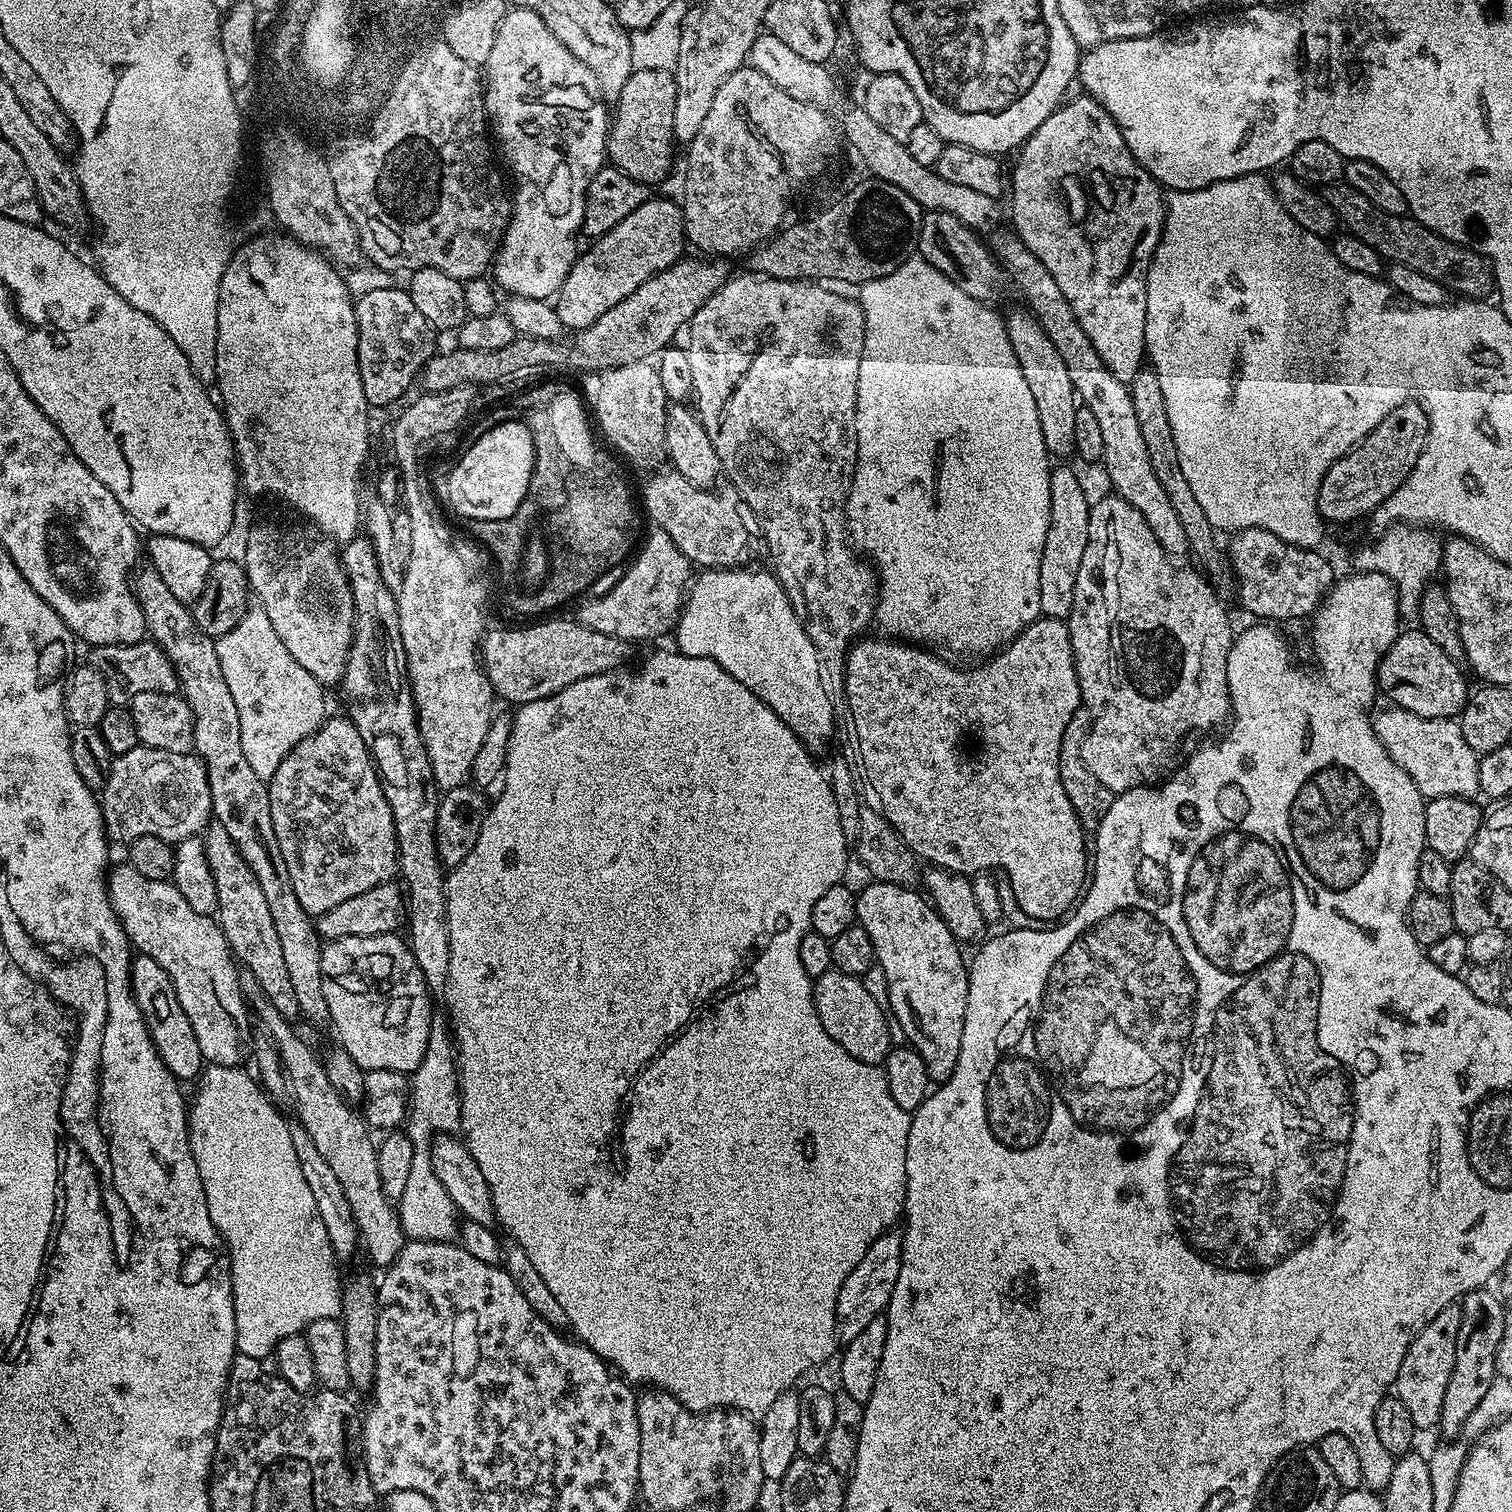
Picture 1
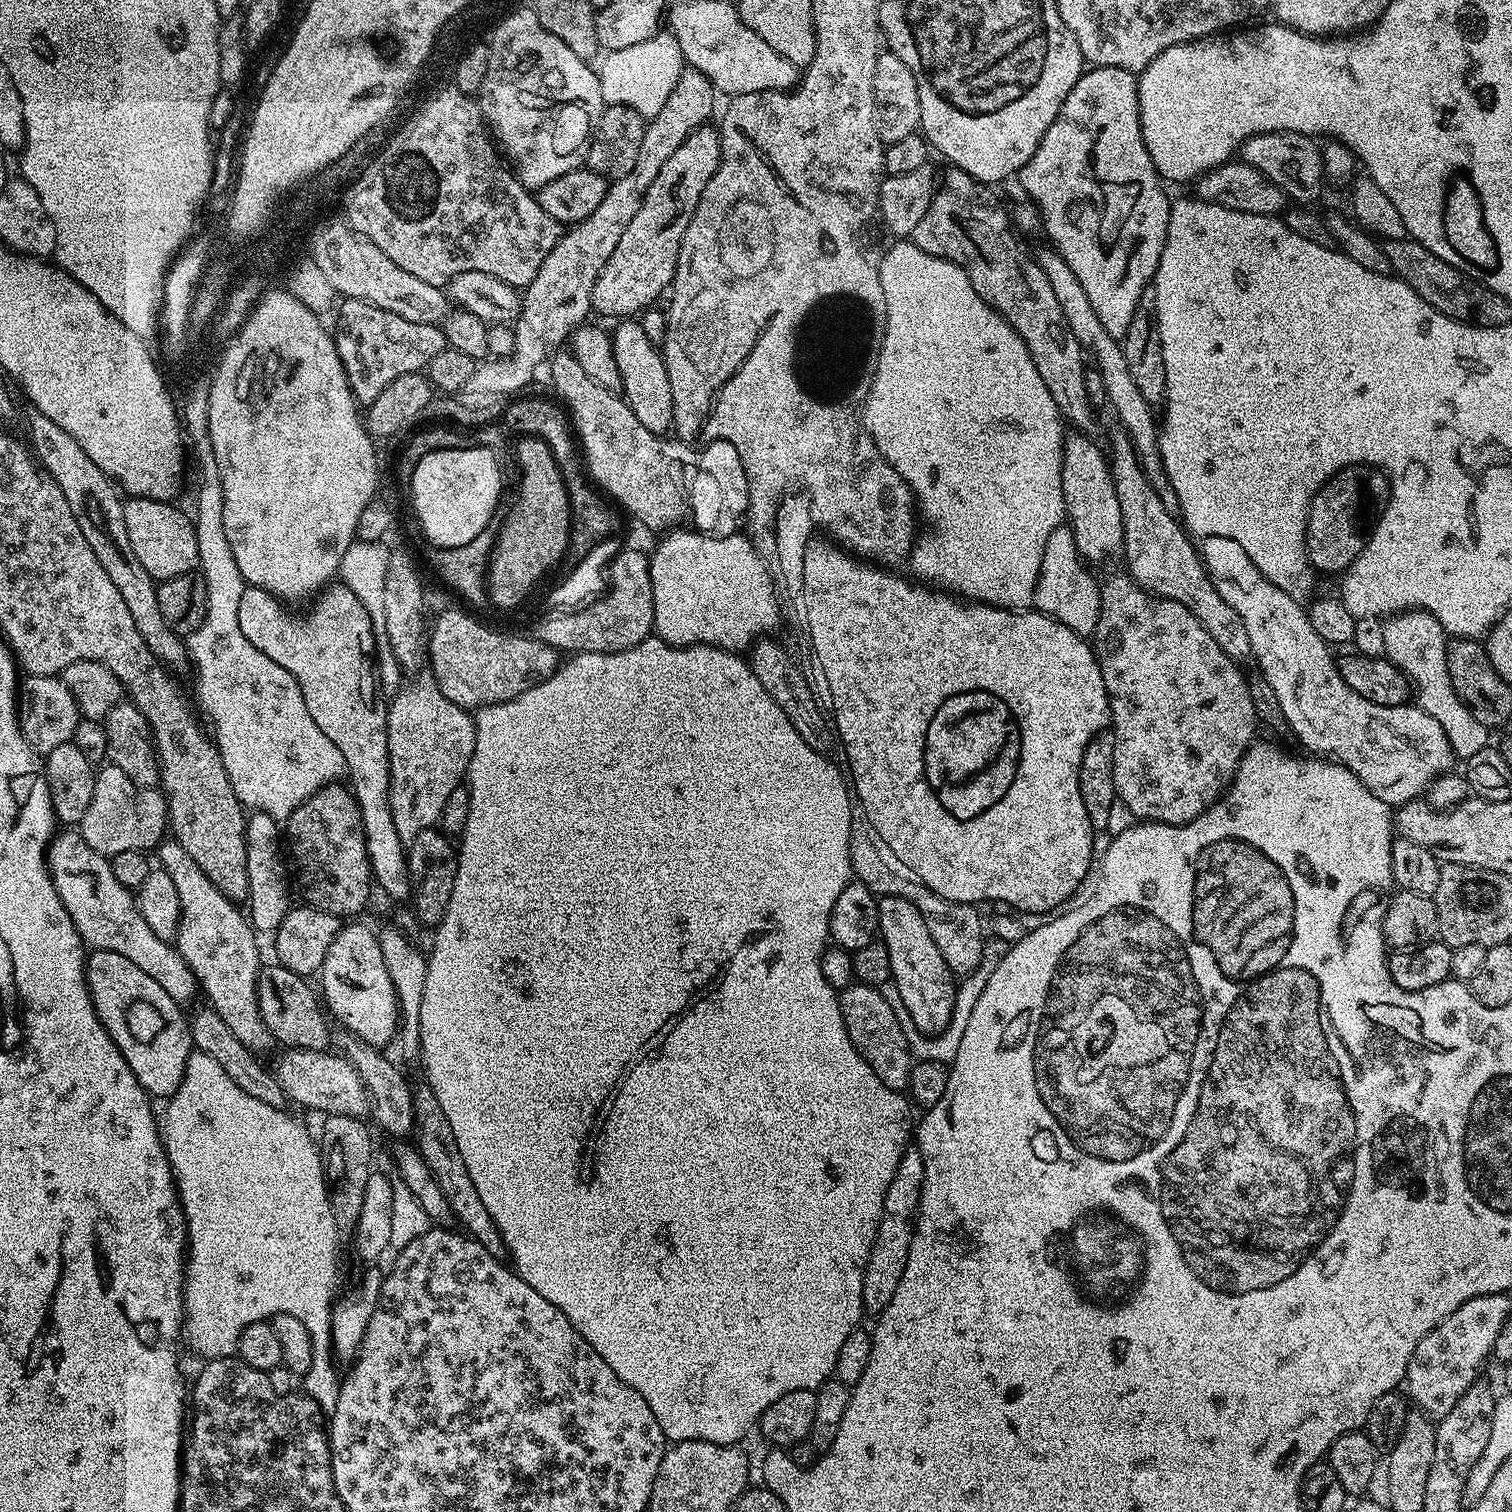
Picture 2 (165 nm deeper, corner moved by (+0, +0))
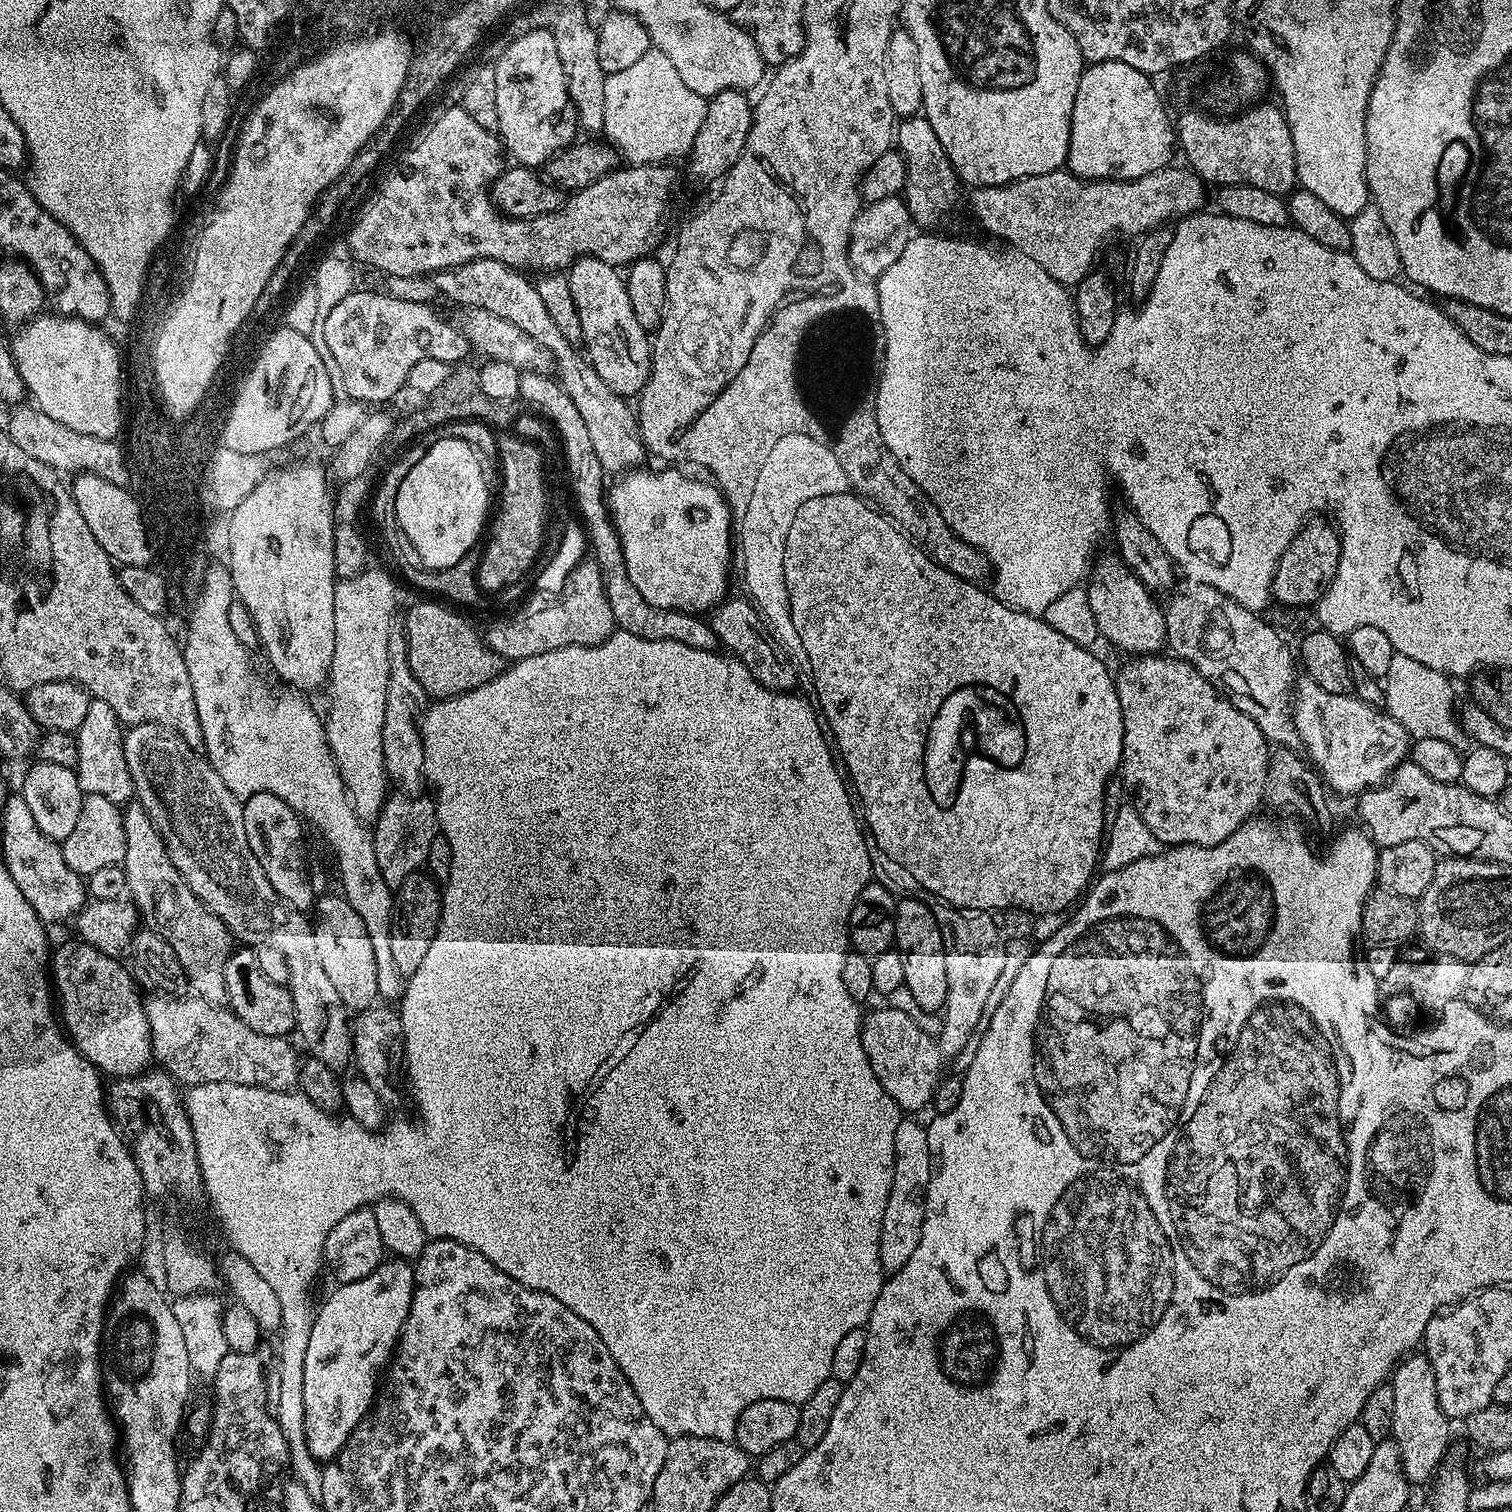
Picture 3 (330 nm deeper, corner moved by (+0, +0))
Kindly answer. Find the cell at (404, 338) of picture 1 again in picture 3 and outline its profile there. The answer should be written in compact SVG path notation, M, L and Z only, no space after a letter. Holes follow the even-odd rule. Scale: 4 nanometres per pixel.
M381 290L346 294L325 322L325 340L338 362L347 399L365 406L384 406L407 385L410 369L422 358L438 358L438 362L453 366L467 358L470 345L462 330L434 309L432 304L390 298Z

